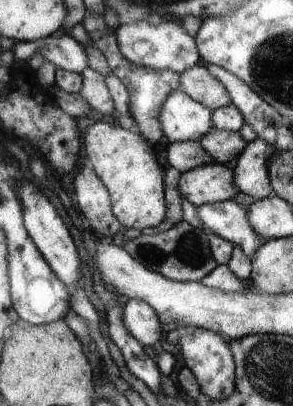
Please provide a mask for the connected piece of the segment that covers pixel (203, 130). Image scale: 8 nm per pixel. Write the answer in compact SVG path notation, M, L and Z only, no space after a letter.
M176 89L161 110L163 133L171 142L198 142L214 127L213 111Z

